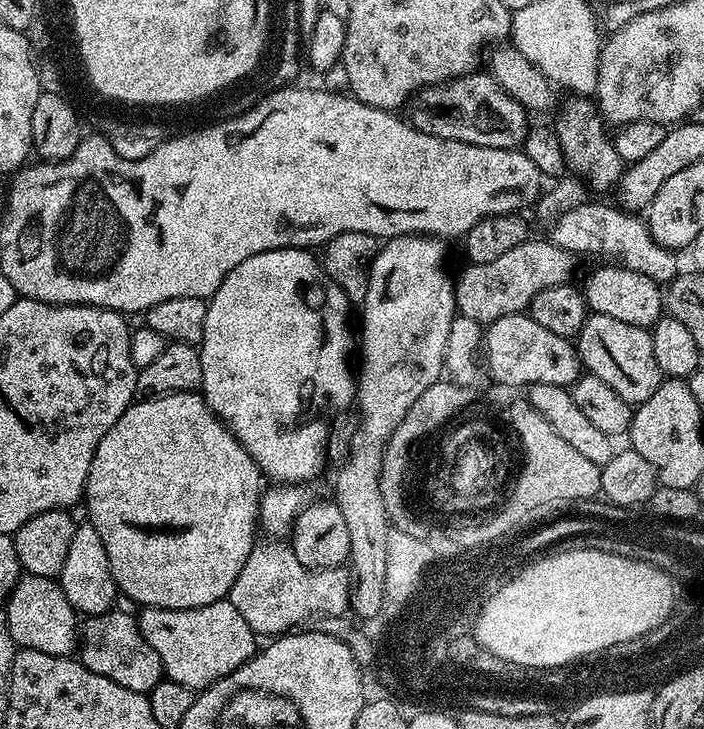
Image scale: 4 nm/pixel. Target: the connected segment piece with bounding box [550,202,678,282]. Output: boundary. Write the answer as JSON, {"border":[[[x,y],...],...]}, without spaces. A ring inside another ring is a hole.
{"border":[[[585,202],[563,212],[551,225],[552,243],[562,246],[562,250],[570,250],[577,254],[586,252],[590,256],[608,256],[604,258],[619,262],[623,267],[638,274],[646,274],[646,278],[657,282],[673,280],[678,274],[677,253],[654,242],[647,223],[639,215],[609,204]]]}

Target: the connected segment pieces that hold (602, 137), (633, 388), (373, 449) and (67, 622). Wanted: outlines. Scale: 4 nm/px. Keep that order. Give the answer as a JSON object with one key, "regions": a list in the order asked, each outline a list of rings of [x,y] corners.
{"regions":[[[[573,95],[561,106],[554,127],[558,142],[562,142],[567,171],[579,177],[591,191],[593,188],[596,192],[611,193],[626,165],[618,158],[618,150],[612,145],[612,136],[604,130],[606,124],[598,115],[597,105],[591,99]]],[[[592,312],[582,326],[575,345],[577,352],[580,353],[581,365],[591,375],[602,378],[602,382],[606,382],[606,386],[614,389],[621,398],[626,398],[628,404],[635,406],[646,402],[646,398],[650,398],[650,394],[658,390],[662,373],[658,370],[658,362],[654,362],[654,346],[649,329],[630,326],[627,322],[621,322],[619,318],[610,318],[610,314]]],[[[393,236],[385,239],[379,245],[375,259],[372,260],[370,266],[370,274],[368,275],[368,285],[366,286],[366,298],[362,305],[364,317],[361,318],[360,324],[364,329],[358,332],[358,405],[360,404],[360,425],[356,428],[356,433],[352,436],[352,441],[348,444],[348,461],[340,470],[340,474],[336,478],[336,496],[334,495],[334,503],[338,506],[338,510],[342,510],[342,518],[346,518],[346,530],[350,533],[350,568],[354,573],[354,608],[357,613],[364,612],[365,617],[370,617],[376,612],[377,602],[383,597],[384,575],[386,574],[386,538],[388,537],[388,529],[390,521],[388,511],[386,510],[386,502],[382,502],[382,490],[380,489],[380,475],[382,474],[382,454],[386,442],[390,442],[390,434],[394,434],[394,430],[398,430],[398,422],[402,422],[402,418],[406,418],[406,410],[410,410],[410,406],[414,406],[422,393],[430,386],[434,386],[434,382],[441,379],[445,375],[444,355],[446,354],[447,339],[450,335],[451,322],[458,315],[456,310],[456,285],[454,283],[453,273],[448,273],[448,268],[444,263],[447,262],[448,256],[444,253],[443,239],[434,236]]],[[[21,575],[4,604],[10,636],[21,649],[39,650],[42,654],[69,656],[78,648],[78,613],[70,606],[59,581],[44,575]]]]}

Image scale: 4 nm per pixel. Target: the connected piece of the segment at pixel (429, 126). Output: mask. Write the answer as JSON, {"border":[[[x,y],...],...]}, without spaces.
{"border":[[[484,70],[470,72],[446,84],[420,89],[411,101],[411,108],[410,123],[418,131],[474,146],[519,149],[530,127],[526,109],[510,98],[510,94],[506,94],[506,90],[502,90],[495,78]]]}

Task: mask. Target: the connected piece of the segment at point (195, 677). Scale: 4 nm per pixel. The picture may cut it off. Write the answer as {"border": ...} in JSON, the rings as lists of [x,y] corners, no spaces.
{"border":[[[227,598],[190,610],[175,612],[169,608],[144,608],[141,613],[138,616],[140,633],[154,649],[154,654],[158,654],[165,677],[194,690],[209,688],[214,682],[226,678],[258,651],[257,633]]]}

